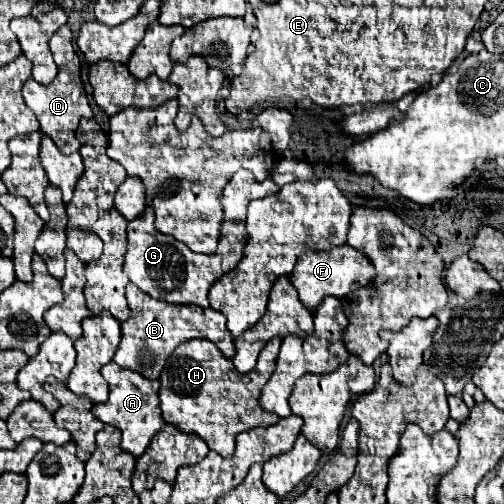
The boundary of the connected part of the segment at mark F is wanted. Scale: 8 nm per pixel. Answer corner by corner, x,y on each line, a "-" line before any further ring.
338,245
338,247
330,247
328,251
300,253
290,279
300,295
300,301
308,309
316,309
326,295
334,295
342,299
344,295
352,293
354,289
372,285
372,275
376,275
376,269
362,251
356,251
354,247
348,247
348,245

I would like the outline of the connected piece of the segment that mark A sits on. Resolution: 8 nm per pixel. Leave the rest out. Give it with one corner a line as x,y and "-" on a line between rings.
114,361
106,363
100,373
110,385
110,397
106,403
98,403
92,407
92,413
108,425
116,425
122,431
122,449
132,453
134,457
140,457
142,451
148,449
148,443
152,437
164,427
164,419
158,407
158,379
144,379
138,371
124,371
122,367
116,367

